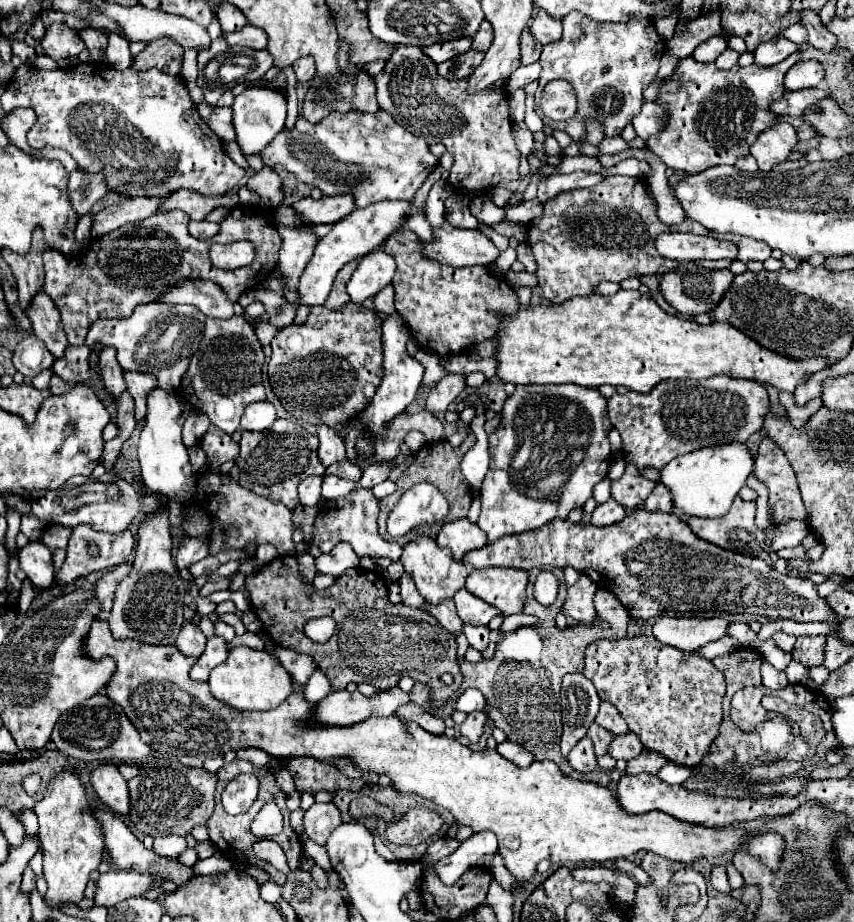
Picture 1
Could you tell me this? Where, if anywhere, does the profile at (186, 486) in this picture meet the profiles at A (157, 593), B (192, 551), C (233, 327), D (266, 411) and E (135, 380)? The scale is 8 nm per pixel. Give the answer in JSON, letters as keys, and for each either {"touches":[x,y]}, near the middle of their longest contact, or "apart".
{"A":{"touches":[162,494]},"B":"apart","C":{"touches":[184,400]},"D":"apart","E":{"touches":[146,402]}}

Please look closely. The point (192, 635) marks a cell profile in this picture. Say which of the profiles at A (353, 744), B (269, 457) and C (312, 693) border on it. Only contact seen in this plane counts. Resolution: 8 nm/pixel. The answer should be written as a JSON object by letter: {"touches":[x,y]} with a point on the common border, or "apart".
{"A":{"touches":[184,654]},"B":"apart","C":"apart"}

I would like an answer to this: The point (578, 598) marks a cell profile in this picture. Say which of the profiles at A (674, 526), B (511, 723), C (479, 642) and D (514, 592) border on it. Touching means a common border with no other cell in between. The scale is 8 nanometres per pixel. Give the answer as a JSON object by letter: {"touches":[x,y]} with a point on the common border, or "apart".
{"A":{"touches":[590,579]},"B":{"touches":[565,598]},"C":"apart","D":"apart"}

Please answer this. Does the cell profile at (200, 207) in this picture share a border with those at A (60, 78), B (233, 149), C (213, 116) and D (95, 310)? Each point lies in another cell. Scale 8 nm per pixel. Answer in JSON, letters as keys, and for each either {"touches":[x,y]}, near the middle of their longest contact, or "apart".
{"A":{"touches":[197,193]},"B":"apart","C":"apart","D":{"touches":[176,209]}}

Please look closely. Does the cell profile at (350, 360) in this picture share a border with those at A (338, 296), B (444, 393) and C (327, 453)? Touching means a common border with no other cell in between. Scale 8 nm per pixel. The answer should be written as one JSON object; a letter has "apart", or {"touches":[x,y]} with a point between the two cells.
{"A":{"touches":[335,309]},"B":"apart","C":{"touches":[328,426]}}

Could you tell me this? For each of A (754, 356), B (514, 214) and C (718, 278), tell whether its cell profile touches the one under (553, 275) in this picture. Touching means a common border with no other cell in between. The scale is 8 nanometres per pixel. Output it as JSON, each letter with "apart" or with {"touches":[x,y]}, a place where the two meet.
{"A":{"touches":[572,297]},"B":{"touches":[539,216]},"C":{"touches":[671,270]}}

